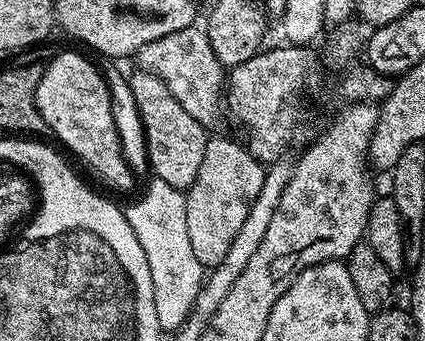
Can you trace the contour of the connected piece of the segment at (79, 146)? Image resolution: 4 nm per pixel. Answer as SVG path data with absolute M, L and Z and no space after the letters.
M62 53L54 57L42 71L40 87L36 87L36 107L47 130L55 133L80 160L91 165L106 185L126 193L136 178L121 151L120 136L112 117L109 87L103 70L78 53Z

